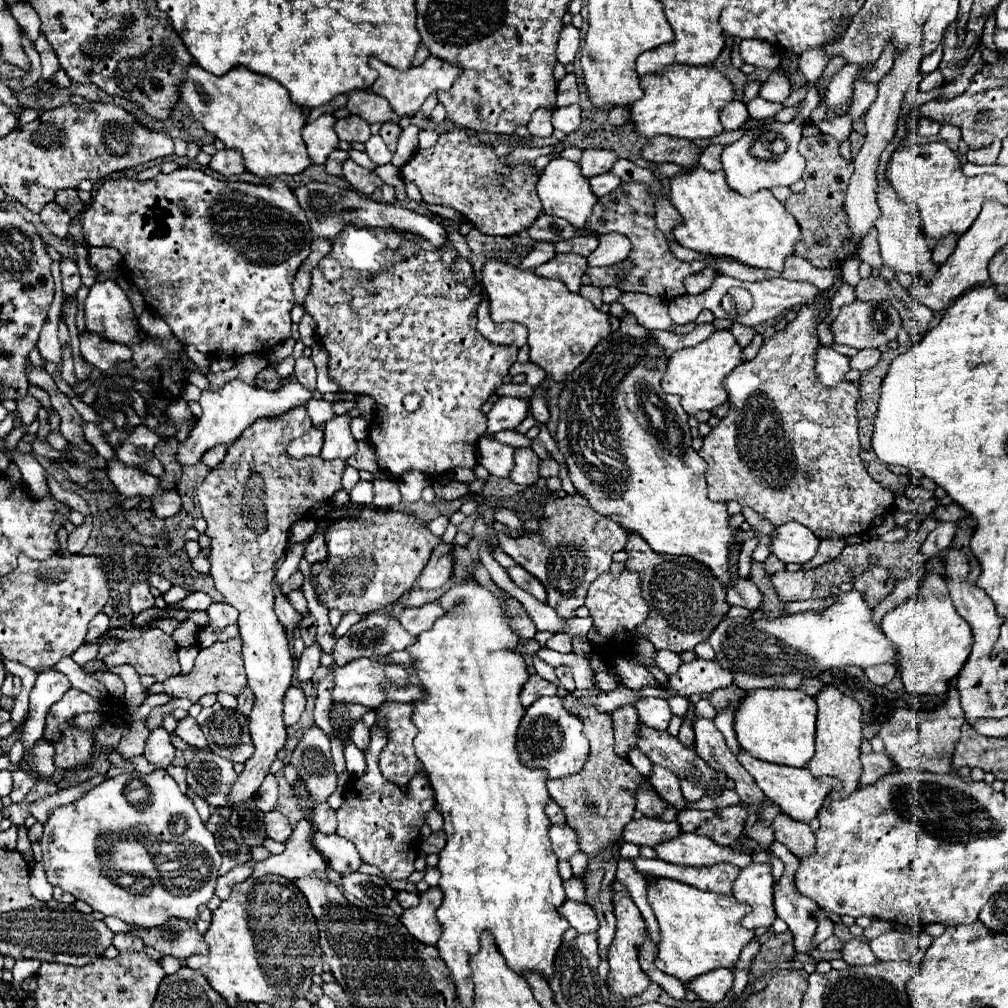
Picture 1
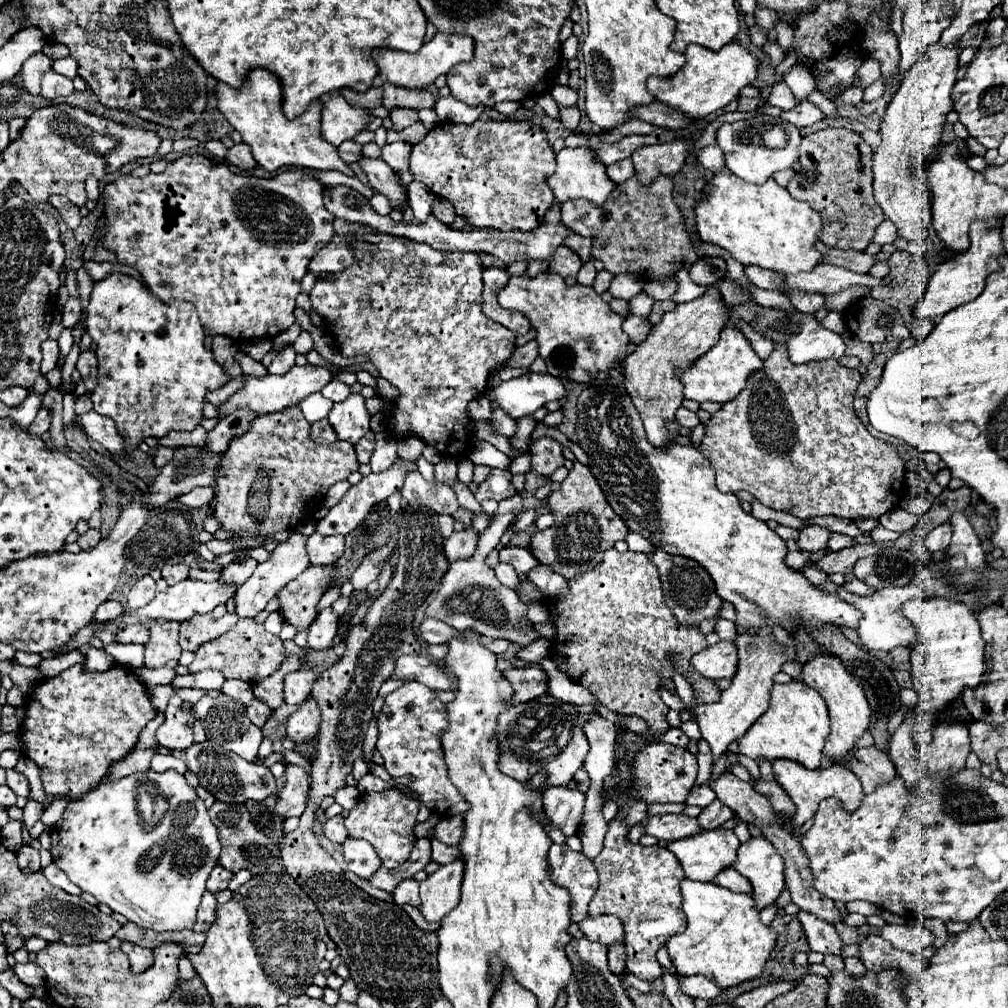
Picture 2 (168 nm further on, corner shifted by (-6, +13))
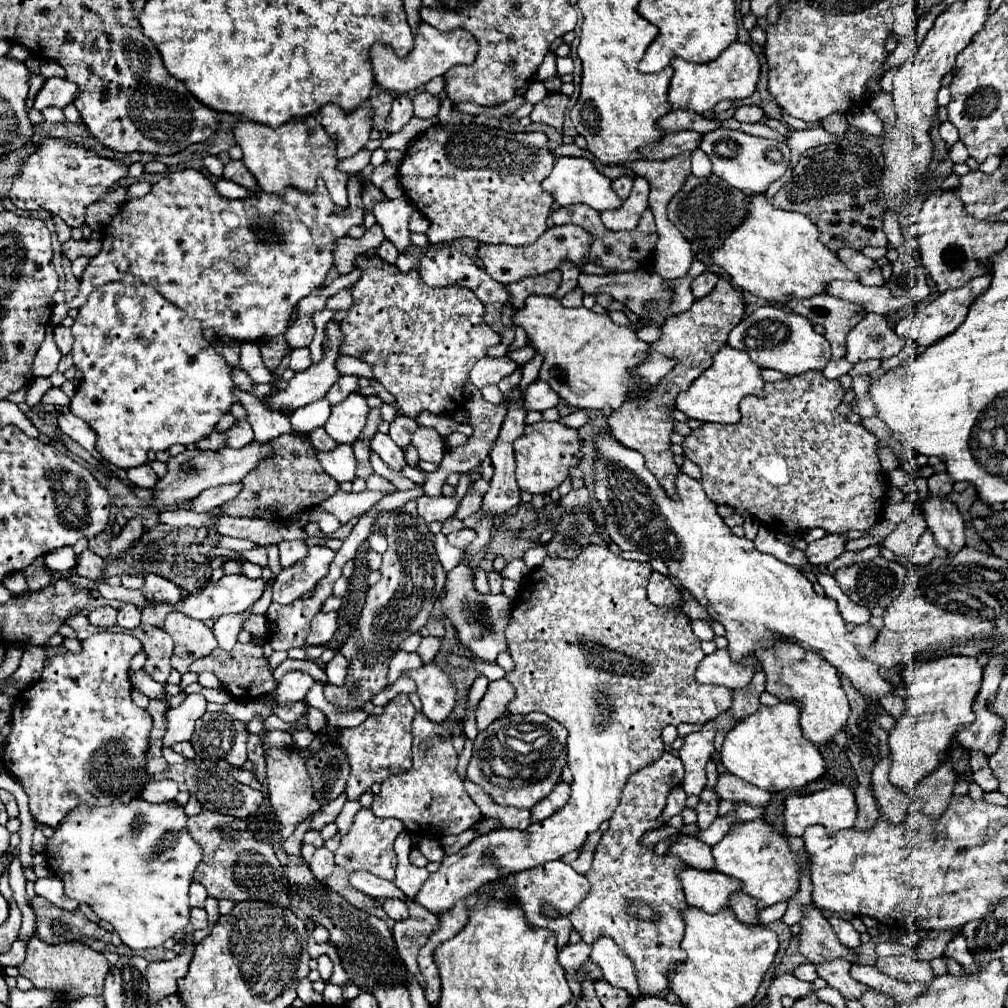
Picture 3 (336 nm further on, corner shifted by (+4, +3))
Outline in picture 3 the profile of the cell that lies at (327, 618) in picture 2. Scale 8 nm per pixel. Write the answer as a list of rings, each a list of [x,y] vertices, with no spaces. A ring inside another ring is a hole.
[[[318,613],[312,619],[312,631],[306,637],[306,645],[328,645],[336,631],[336,613]]]

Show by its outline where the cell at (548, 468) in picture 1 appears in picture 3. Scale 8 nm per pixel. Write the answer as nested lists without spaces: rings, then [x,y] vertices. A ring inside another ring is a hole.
[[[540,421],[534,425],[526,425],[522,437],[514,441],[514,453],[516,453],[516,481],[520,489],[534,493],[548,493],[550,489],[558,487],[570,473],[568,469],[578,465],[578,459],[582,457],[580,445],[578,445],[578,431],[564,427],[560,421],[548,423]]]

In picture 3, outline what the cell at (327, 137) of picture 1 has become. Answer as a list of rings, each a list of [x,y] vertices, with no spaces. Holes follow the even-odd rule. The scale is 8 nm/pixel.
[[[330,103],[318,111],[318,121],[326,127],[336,141],[336,157],[344,159],[358,153],[372,131],[372,109],[368,105],[346,113],[338,105]]]

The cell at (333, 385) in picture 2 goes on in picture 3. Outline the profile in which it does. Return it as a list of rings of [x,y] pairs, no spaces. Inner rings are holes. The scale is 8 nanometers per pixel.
[[[344,375],[330,387],[330,391],[326,393],[326,399],[330,405],[338,405],[356,389],[358,389],[358,377],[356,375]]]

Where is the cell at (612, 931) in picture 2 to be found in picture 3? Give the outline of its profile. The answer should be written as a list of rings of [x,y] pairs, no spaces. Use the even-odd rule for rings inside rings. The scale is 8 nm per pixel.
[[[598,937],[590,947],[592,947],[590,961],[594,961],[602,969],[604,979],[610,981],[616,987],[626,989],[632,997],[640,997],[636,975],[634,975],[634,965],[618,949],[618,945],[614,943],[614,939],[610,939],[610,937]]]

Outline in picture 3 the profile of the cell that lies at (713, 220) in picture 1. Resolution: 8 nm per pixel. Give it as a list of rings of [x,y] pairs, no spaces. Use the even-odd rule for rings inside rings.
[[[748,195],[746,217],[718,249],[710,249],[710,259],[732,277],[736,287],[756,297],[782,303],[792,293],[808,299],[824,293],[824,287],[834,279],[856,279],[818,237],[820,231],[806,215],[776,209],[764,195]]]

